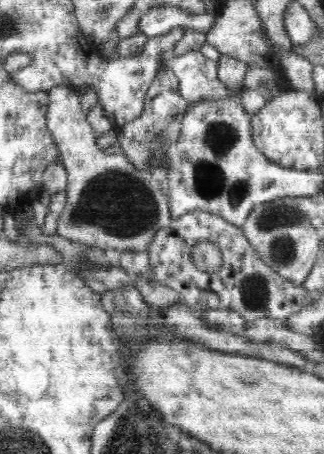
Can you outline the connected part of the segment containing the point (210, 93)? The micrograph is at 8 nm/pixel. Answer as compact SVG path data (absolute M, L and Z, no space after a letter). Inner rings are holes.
M198 50L166 56L162 63L176 75L180 92L190 103L202 99L220 100L233 95L234 90L224 86L217 77L217 61L204 57Z

